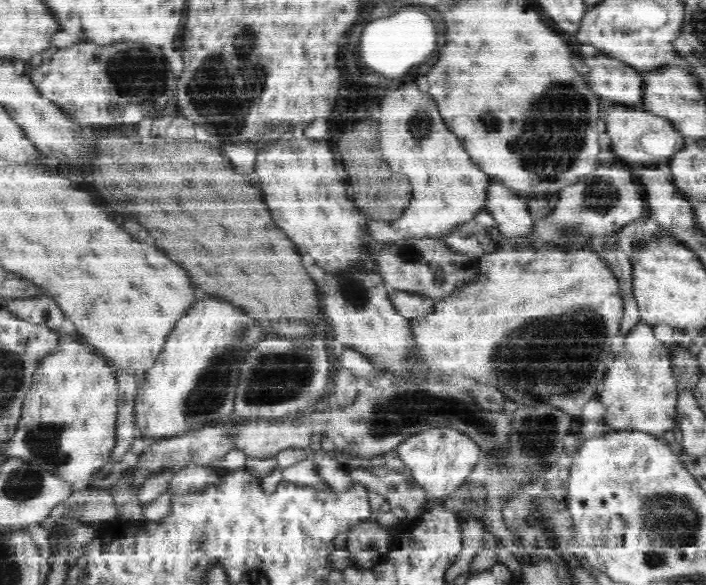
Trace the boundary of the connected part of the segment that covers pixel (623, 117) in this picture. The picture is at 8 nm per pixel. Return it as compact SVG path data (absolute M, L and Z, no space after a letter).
M641 106L608 110L608 135L614 142L614 151L622 160L632 164L638 162L644 168L658 168L662 164L662 158L666 160L672 154L676 155L688 143L684 133L674 127L666 117L652 114Z

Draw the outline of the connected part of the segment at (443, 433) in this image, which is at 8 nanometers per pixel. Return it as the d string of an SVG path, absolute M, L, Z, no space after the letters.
M430 428L430 430L410 436L405 443L400 444L395 449L406 468L410 468L410 473L420 484L424 484L430 491L430 502L425 502L423 507L428 504L438 503L444 493L452 493L457 486L468 476L470 469L477 463L480 458L481 448L477 441L471 436L463 433L456 428Z

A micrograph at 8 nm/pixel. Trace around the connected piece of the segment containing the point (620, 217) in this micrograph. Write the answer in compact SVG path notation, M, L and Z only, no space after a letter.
M600 164L592 175L562 188L558 194L560 200L553 206L549 218L537 222L537 240L530 245L529 252L546 241L560 245L588 245L588 236L618 232L646 210L646 192L626 164Z

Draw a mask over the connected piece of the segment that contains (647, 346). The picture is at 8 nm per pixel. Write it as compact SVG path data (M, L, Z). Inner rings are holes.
M638 323L630 334L624 338L624 348L620 354L613 356L609 366L606 384L602 390L602 401L608 405L606 419L612 424L616 431L621 430L642 430L652 434L660 434L674 428L678 414L678 398L683 390L678 378L674 375L674 350L676 346L667 345L661 342L654 335L654 328L648 323Z

